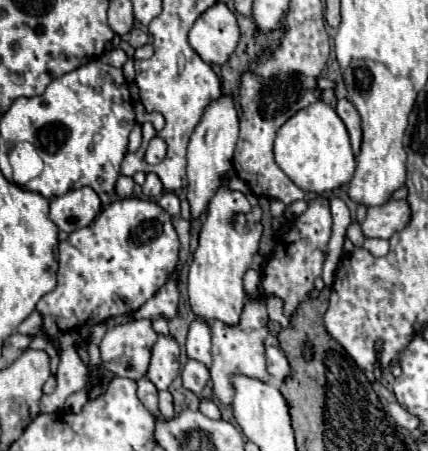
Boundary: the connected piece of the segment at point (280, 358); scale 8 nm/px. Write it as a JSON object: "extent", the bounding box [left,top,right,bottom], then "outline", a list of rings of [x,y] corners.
{"extent":[267,346,289,384],"outline":[[[267,346],[267,370],[277,384],[281,384],[289,376],[289,364],[281,348]]]}

